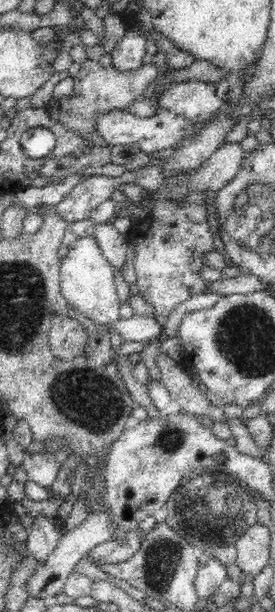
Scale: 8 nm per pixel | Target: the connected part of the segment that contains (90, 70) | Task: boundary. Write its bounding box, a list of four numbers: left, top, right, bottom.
[44,59,158,138]

